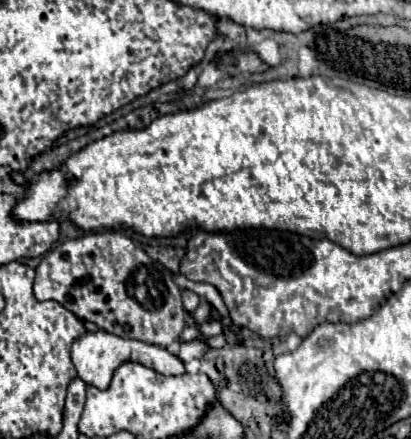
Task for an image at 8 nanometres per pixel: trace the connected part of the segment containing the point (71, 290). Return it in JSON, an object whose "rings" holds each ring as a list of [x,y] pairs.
{"rings":[[[124,232],[88,234],[58,244],[54,250],[48,252],[48,256],[44,256],[44,260],[36,268],[34,296],[40,302],[56,300],[66,310],[76,314],[80,320],[94,322],[96,326],[110,334],[116,334],[120,338],[142,340],[146,344],[156,344],[164,348],[176,342],[182,328],[186,326],[186,310],[182,306],[180,288],[174,284],[172,272],[160,262],[152,260]]]}

